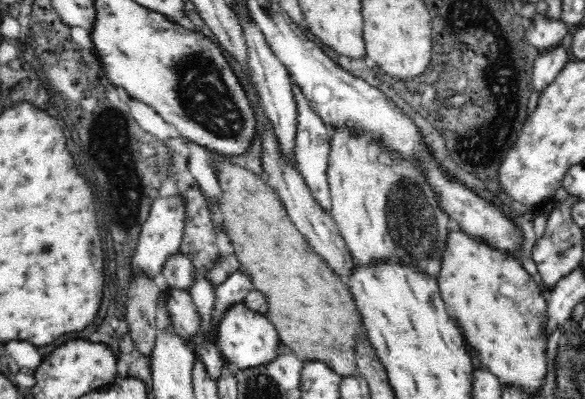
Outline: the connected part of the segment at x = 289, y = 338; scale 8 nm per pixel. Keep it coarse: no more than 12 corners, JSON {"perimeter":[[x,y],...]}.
{"perimeter":[[214,170],[223,232],[303,362],[358,375],[349,286],[260,175]]}

